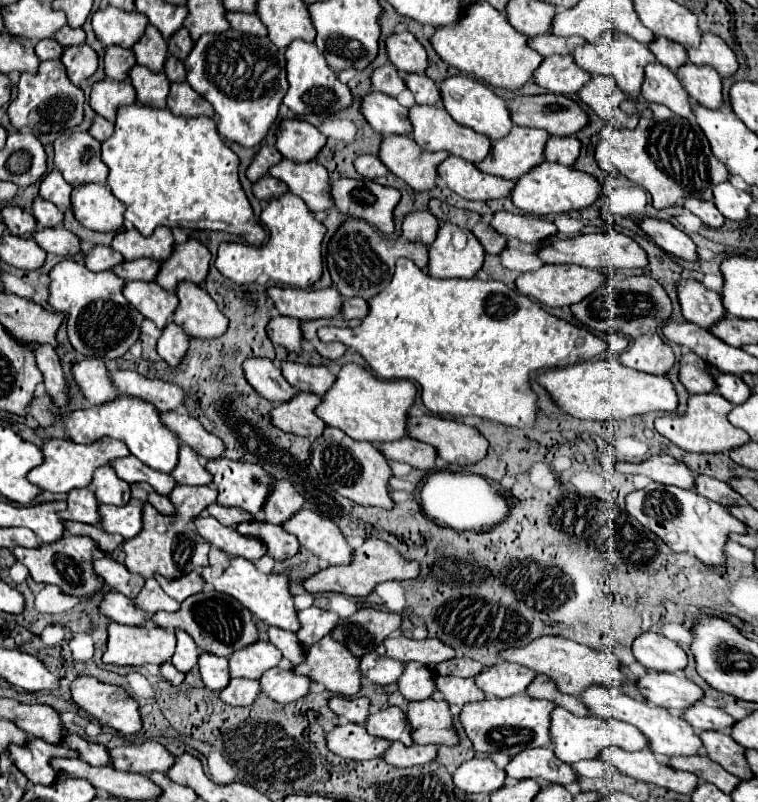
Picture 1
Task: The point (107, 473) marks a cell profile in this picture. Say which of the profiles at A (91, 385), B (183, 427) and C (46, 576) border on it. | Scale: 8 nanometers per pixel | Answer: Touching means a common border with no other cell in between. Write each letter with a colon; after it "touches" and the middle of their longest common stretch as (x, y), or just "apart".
A: apart
B: apart
C: apart

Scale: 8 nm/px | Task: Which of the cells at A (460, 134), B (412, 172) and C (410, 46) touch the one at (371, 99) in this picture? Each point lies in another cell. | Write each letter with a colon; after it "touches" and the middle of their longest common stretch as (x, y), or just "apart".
A: touches (410, 121)
B: touches (396, 134)
C: apart

